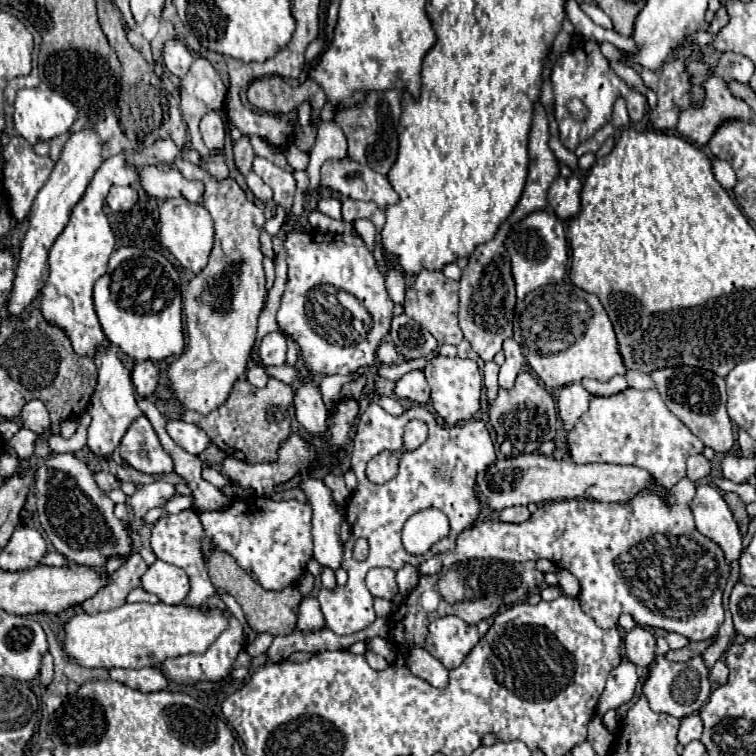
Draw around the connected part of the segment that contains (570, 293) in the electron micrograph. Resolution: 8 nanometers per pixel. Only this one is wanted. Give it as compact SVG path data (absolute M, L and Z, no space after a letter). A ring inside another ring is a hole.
M557 282L527 294L515 308L513 340L523 346L531 370L547 388L559 388L581 382L585 376L607 382L613 376L625 376L627 368L619 354L613 324L595 294L577 288L573 282ZM567 340L575 340L567 344Z

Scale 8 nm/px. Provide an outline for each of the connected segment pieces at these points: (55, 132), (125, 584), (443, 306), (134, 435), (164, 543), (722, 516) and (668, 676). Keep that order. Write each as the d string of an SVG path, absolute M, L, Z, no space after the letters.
M23 88L17 94L13 122L15 122L17 132L31 144L43 142L43 140L53 140L53 138L69 132L75 118L77 118L77 108L67 98L59 96L57 92L53 92L49 88Z
M139 553L133 554L117 572L107 574L109 582L95 596L81 602L81 610L87 614L97 614L123 606L127 594L141 586L141 576L148 567Z
M421 270L413 282L413 286L409 286L407 294L405 294L405 314L409 318L413 318L415 322L423 324L435 338L439 344L459 344L463 340L463 332L457 324L457 310L459 310L459 282L445 278L445 274L441 270Z
M139 416L123 436L121 458L139 472L145 474L169 474L173 472L173 458L163 450L151 422Z
M183 510L179 514L163 514L157 520L157 524L153 526L153 532L151 532L151 548L159 560L165 560L165 562L171 562L175 566L185 568L187 576L191 578L191 592L183 604L227 610L227 606L221 602L217 590L213 588L211 580L207 576L207 570L205 570L205 562L203 562L203 554L201 554L203 538L205 538L205 532L199 524L197 514L193 510Z
M699 484L697 486L697 494L691 500L691 512L695 518L695 526L697 530L715 540L729 562L737 560L743 552L741 546L741 534L737 528L737 522L723 498L723 494L709 486L709 484Z
M657 656L649 668L649 676L643 684L643 694L647 696L651 710L665 712L675 718L683 718L695 710L699 710L709 694L711 694L711 682L709 672L701 660L701 656L695 656L687 662L671 662L665 656Z

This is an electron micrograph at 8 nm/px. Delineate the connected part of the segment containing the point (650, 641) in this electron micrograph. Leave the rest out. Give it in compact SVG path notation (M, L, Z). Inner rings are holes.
M635 626L631 632L627 632L623 644L627 658L639 668L647 668L655 658L655 636L641 626Z

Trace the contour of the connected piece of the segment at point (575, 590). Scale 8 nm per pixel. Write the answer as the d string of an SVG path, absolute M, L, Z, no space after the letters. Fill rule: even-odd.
M557 570L557 578L559 578L559 588L561 588L563 594L573 596L573 598L579 594L579 582L577 582L577 578L571 572Z

